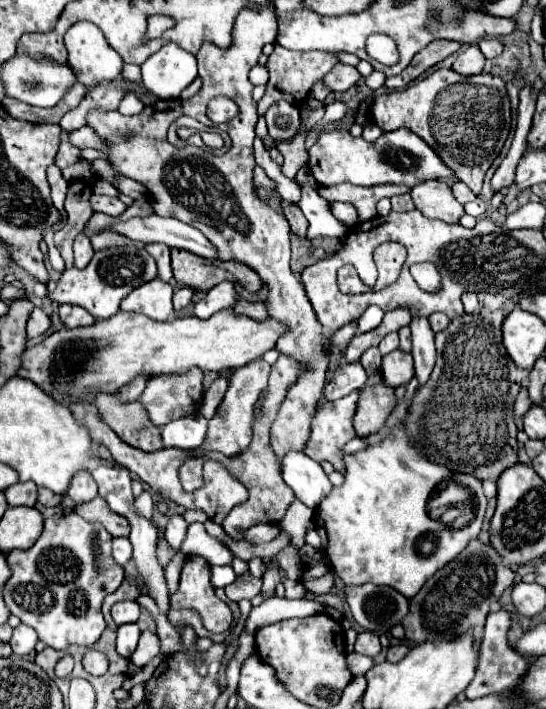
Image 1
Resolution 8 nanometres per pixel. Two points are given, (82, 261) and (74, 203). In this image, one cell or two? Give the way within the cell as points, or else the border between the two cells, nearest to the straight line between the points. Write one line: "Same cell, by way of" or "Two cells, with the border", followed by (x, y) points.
Two cells, with the border (73, 267), (74, 239), (79, 234), (85, 232)

